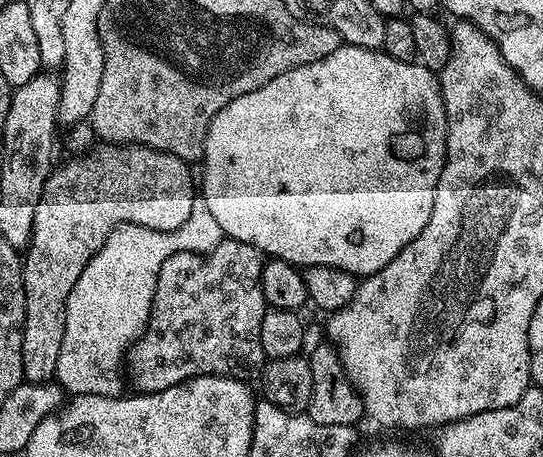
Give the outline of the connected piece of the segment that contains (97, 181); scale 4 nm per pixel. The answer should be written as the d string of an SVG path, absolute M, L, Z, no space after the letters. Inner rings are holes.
M101 143L68 159L70 161L66 165L58 164L49 174L43 195L35 207L35 223L29 247L23 253L23 375L30 385L49 383L56 378L71 287L75 287L79 275L83 275L83 267L87 267L103 243L107 243L107 235L111 235L113 228L123 221L133 221L155 231L175 231L175 227L183 227L183 223L187 223L195 200L195 177L193 181L190 162L146 145Z

